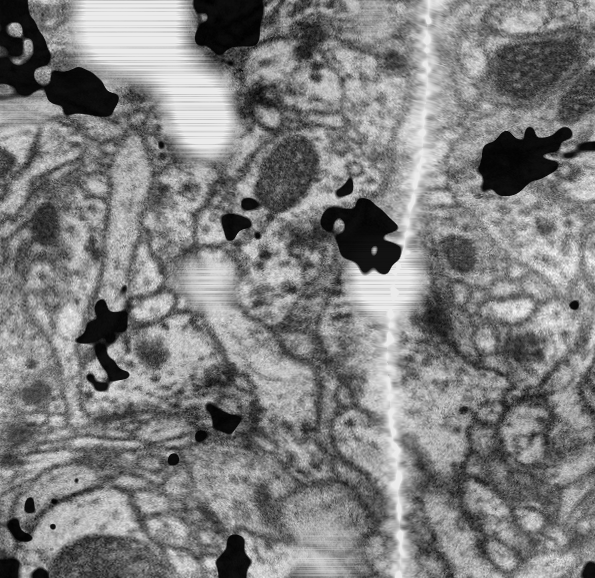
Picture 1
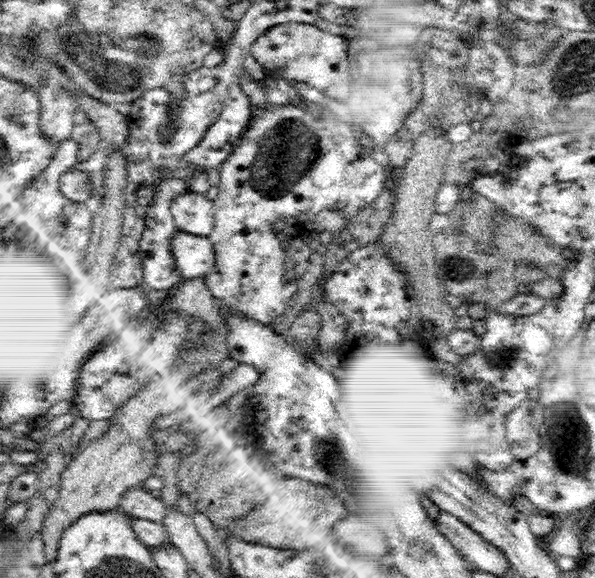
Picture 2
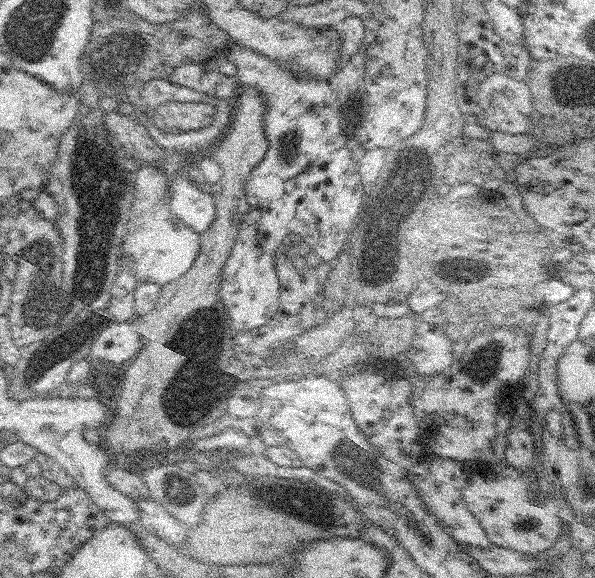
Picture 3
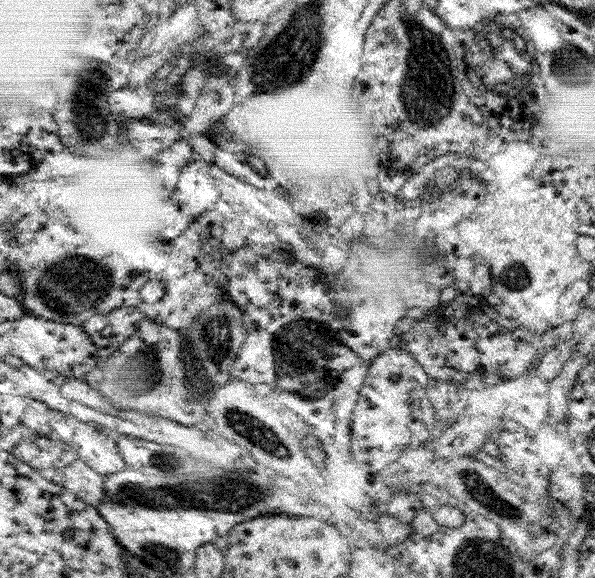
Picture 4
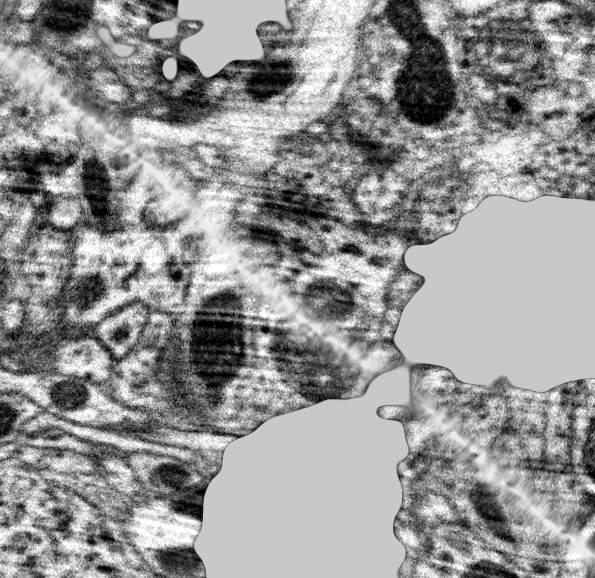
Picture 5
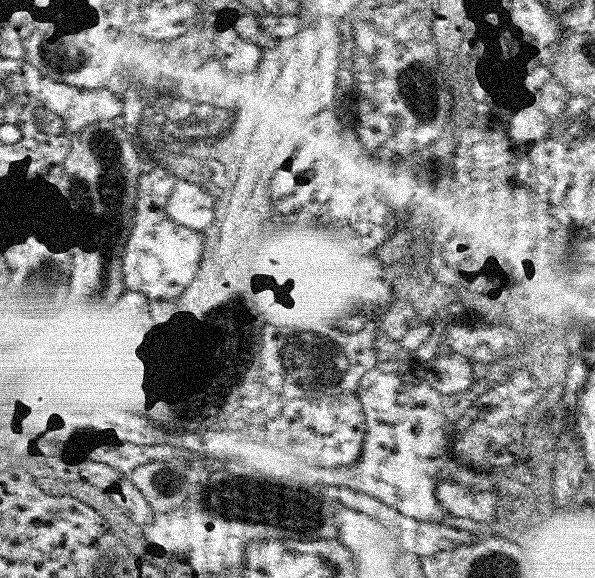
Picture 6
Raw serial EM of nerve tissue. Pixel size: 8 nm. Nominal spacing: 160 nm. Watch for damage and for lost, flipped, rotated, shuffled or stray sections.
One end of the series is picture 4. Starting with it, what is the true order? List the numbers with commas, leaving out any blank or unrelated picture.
4, 5, 6, 3, 2, 1

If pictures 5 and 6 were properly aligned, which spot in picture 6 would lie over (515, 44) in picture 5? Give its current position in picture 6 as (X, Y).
(508, 49)

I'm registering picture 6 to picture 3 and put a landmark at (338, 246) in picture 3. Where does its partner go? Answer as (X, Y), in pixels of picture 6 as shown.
(373, 252)

